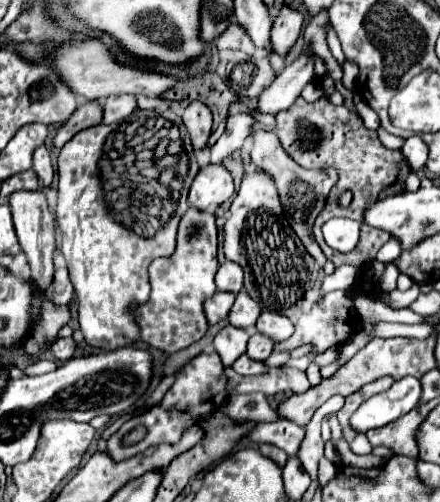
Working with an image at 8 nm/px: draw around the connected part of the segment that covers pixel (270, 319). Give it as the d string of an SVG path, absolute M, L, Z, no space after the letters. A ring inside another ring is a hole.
M265 311L265 313L259 315L255 327L257 327L259 333L271 337L273 341L285 341L287 337L291 337L293 323L291 323L287 317L279 315L279 313L269 313L269 311Z

